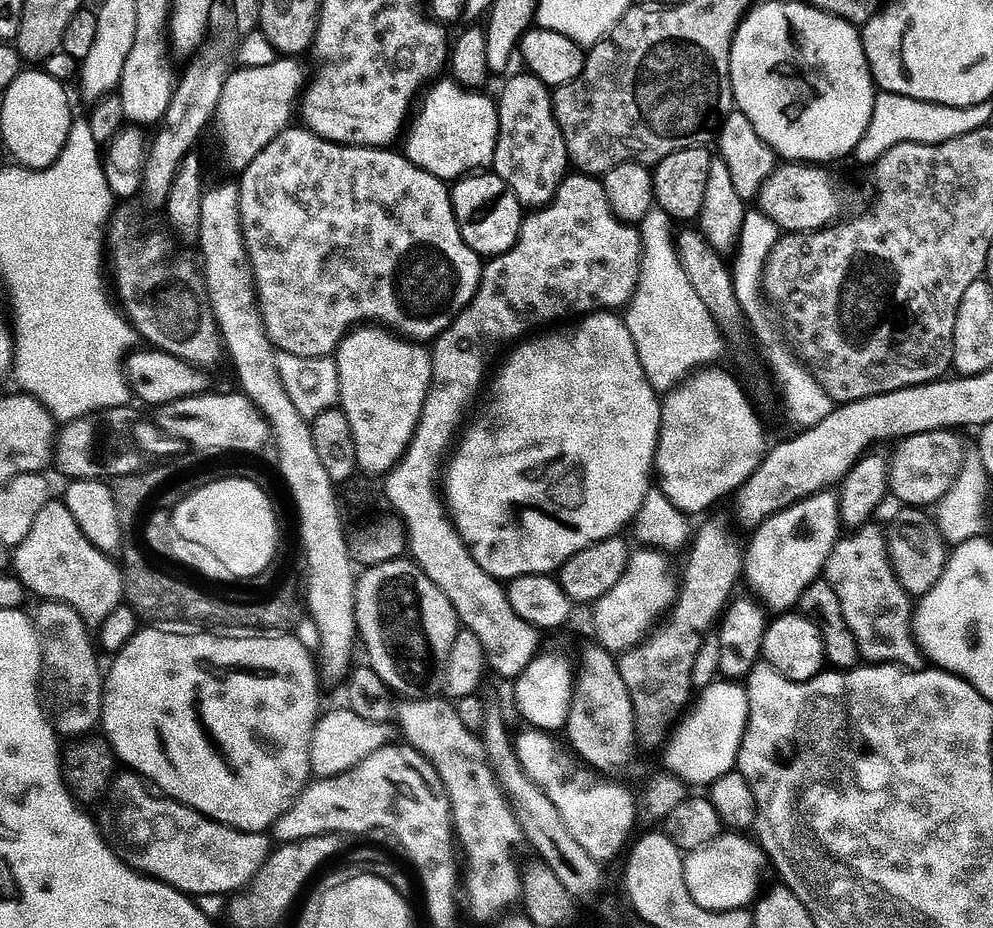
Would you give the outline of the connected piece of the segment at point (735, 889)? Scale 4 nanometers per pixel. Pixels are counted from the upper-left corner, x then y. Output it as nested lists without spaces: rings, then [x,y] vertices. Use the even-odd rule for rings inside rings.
[[[722,832],[712,843],[698,851],[685,855],[685,880],[692,900],[706,911],[728,912],[749,909],[761,893],[762,878],[765,870],[768,870],[770,861],[766,852],[753,839],[748,840],[747,835],[738,832]]]

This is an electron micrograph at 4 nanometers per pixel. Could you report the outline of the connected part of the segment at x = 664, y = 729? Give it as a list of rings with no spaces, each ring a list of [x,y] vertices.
[[[708,520],[704,525],[697,527],[694,532],[694,541],[691,543],[692,554],[688,558],[688,569],[682,572],[682,587],[679,589],[675,604],[666,619],[636,648],[623,653],[619,657],[622,682],[630,690],[630,698],[634,702],[636,715],[636,735],[639,743],[648,748],[663,749],[673,733],[673,729],[680,724],[690,701],[694,696],[691,675],[694,662],[705,639],[713,631],[714,625],[721,619],[722,613],[728,608],[733,599],[732,591],[736,583],[741,583],[744,575],[745,545],[720,520]]]

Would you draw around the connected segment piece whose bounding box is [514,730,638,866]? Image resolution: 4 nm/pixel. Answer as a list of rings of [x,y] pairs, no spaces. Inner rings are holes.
[[[525,730],[514,743],[517,758],[524,767],[525,774],[543,790],[558,808],[565,829],[574,836],[575,841],[601,865],[607,865],[620,851],[629,847],[628,839],[638,822],[638,800],[618,784],[602,782],[591,771],[577,772],[571,766],[567,747],[559,744],[551,732]]]

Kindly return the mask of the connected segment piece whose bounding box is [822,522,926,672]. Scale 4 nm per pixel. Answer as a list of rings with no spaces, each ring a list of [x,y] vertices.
[[[869,522],[863,528],[841,535],[825,564],[822,576],[830,586],[834,586],[834,594],[838,594],[842,615],[858,642],[858,654],[864,664],[896,664],[907,672],[925,671],[926,657],[912,633],[914,598],[904,589],[902,582],[898,582],[898,574],[894,574],[888,553],[888,538],[883,527],[880,529],[876,522]]]

